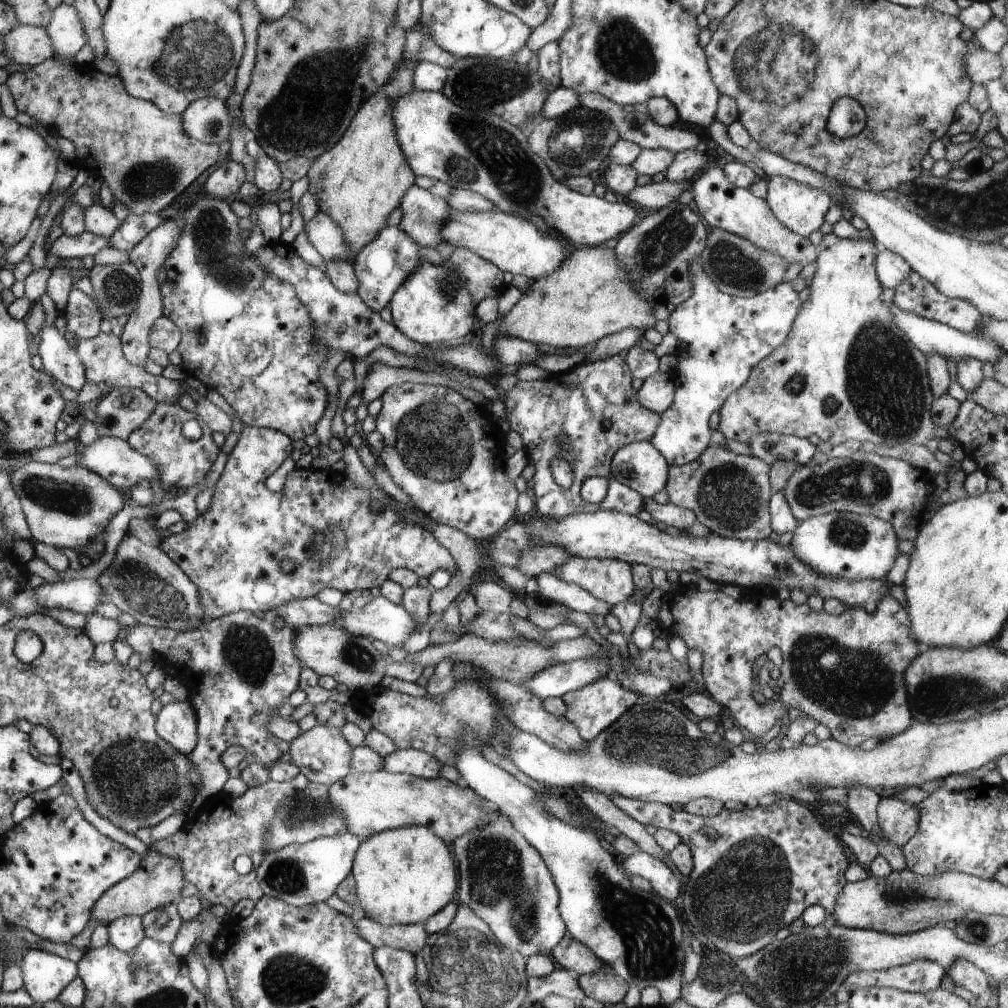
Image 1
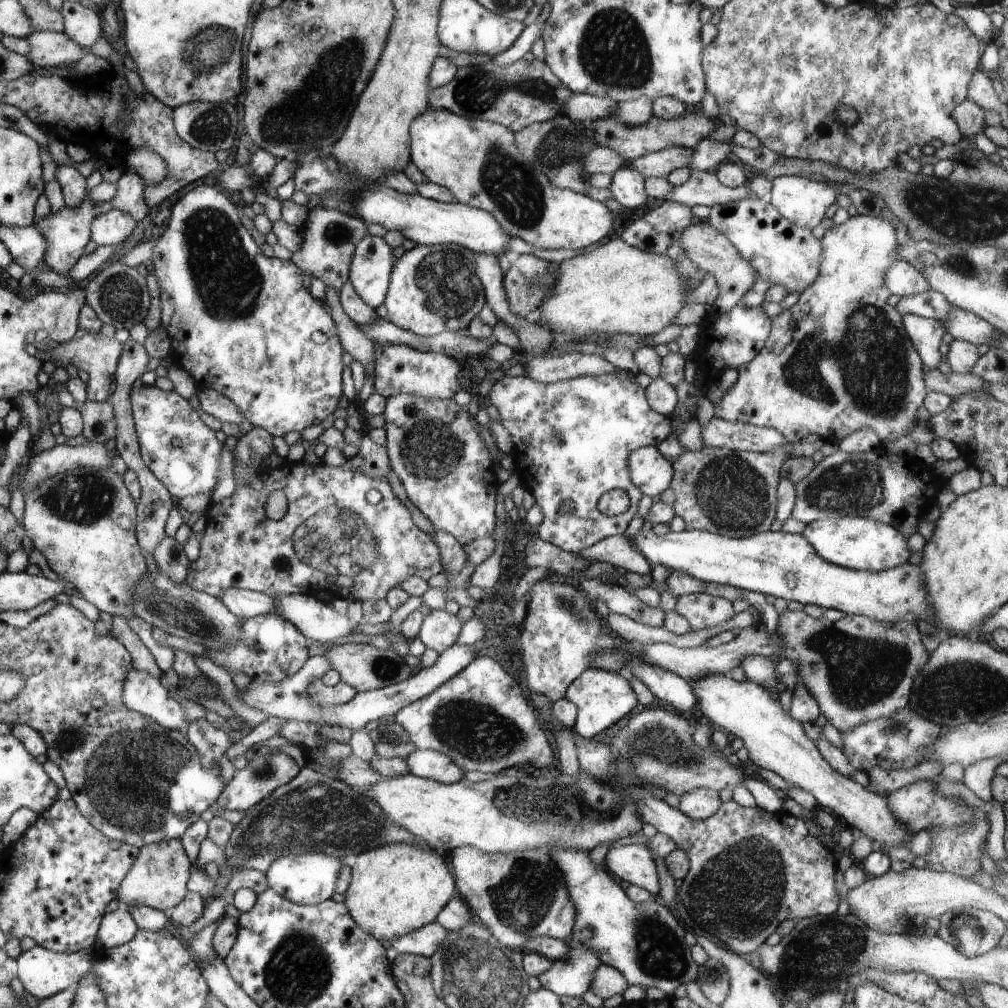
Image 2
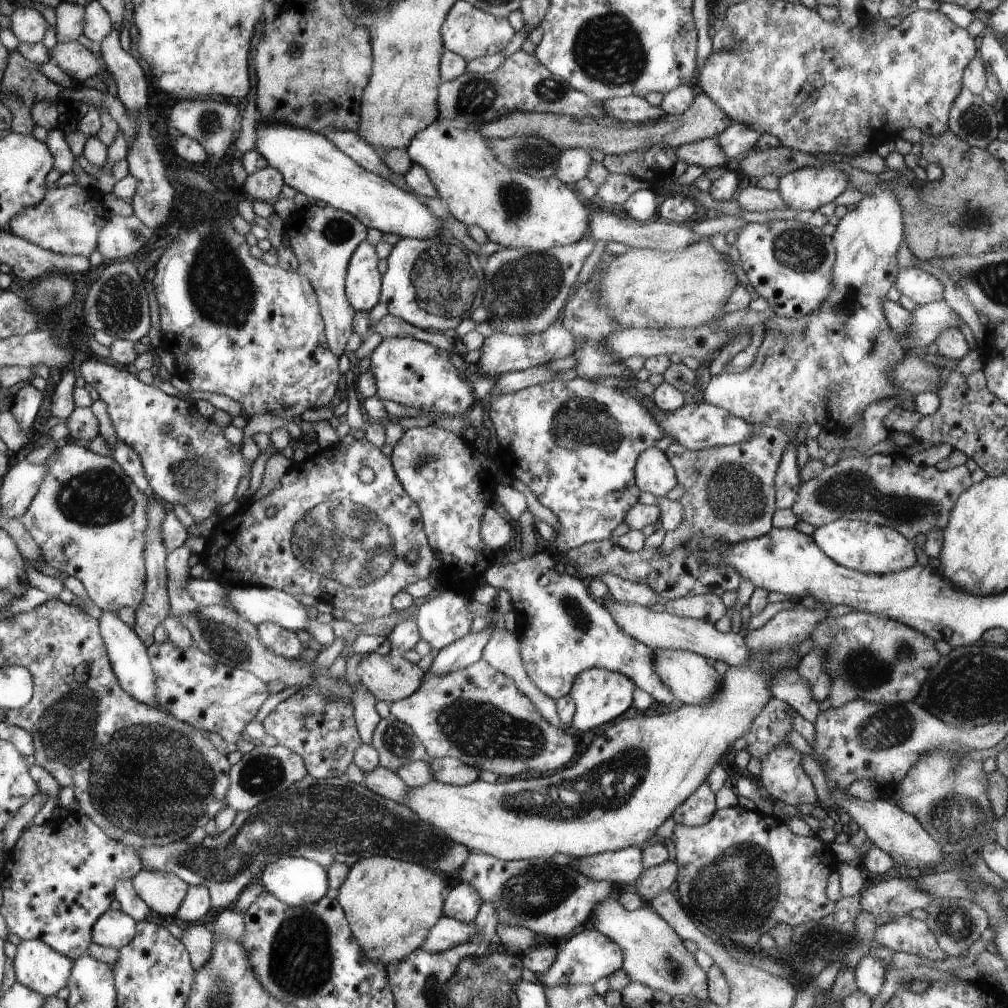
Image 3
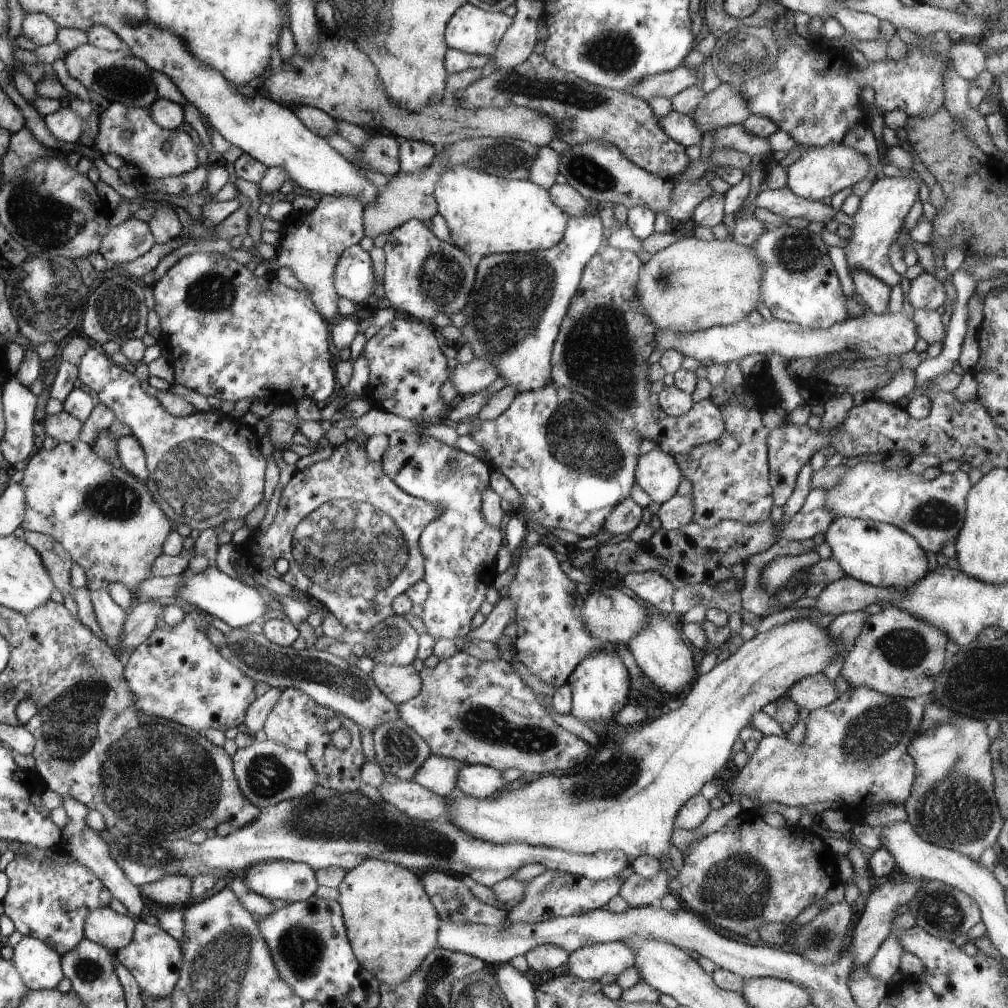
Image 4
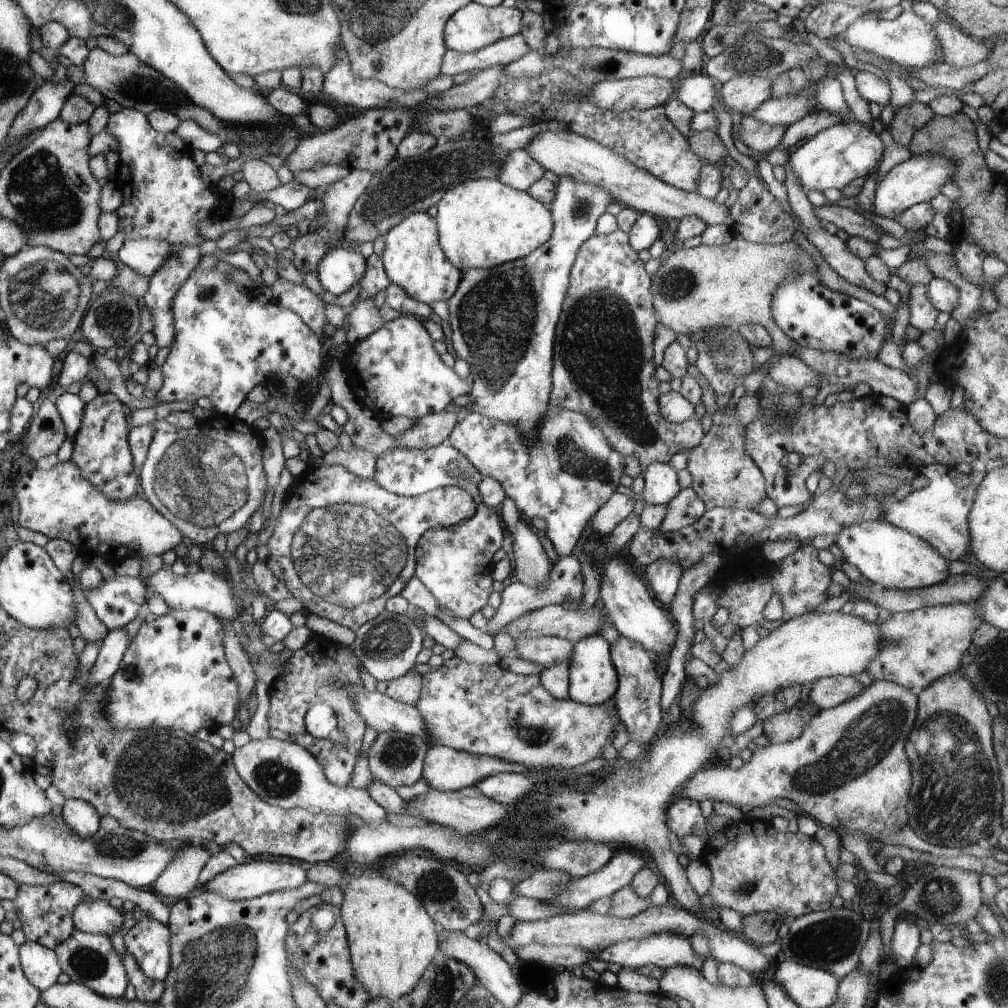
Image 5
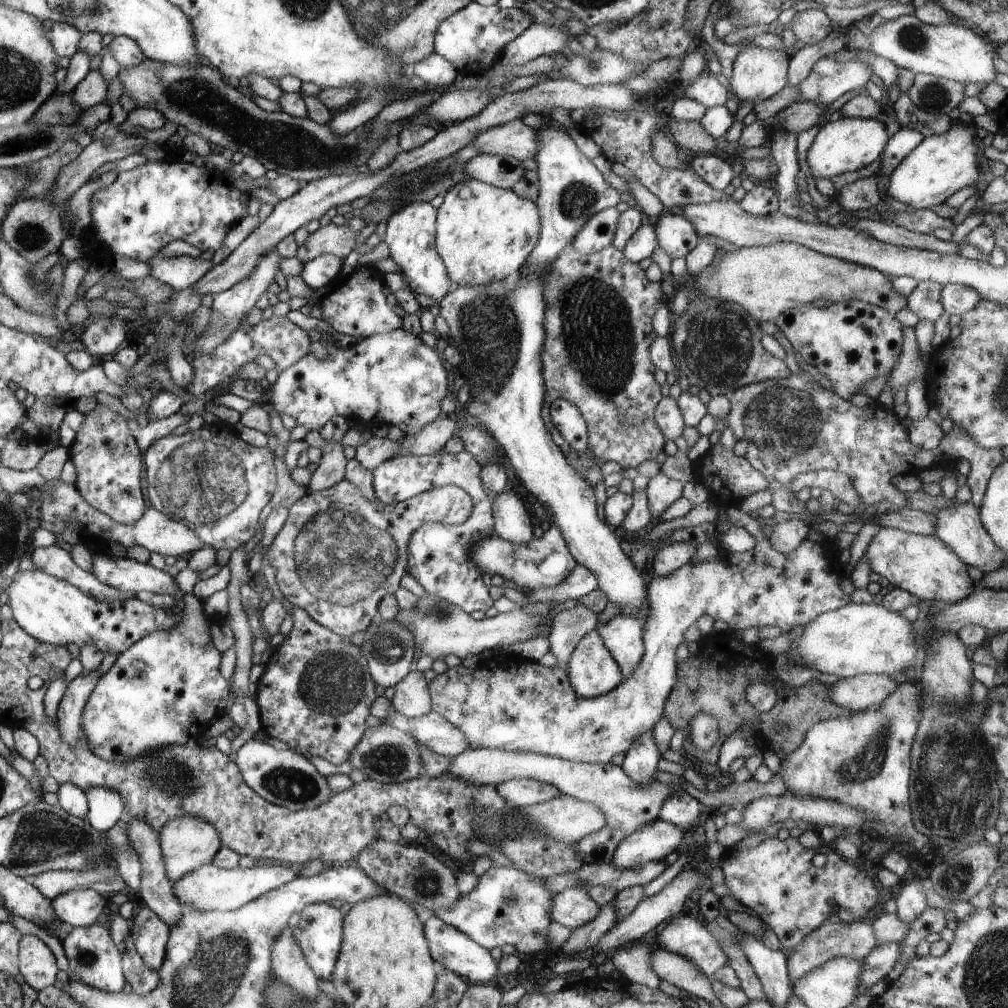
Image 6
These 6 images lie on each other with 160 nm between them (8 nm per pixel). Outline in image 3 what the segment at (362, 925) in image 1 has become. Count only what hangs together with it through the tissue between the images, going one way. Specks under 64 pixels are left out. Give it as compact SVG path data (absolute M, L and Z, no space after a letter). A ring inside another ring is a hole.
M444 917L432 928L420 949L429 953L446 952L455 946L474 941L478 932L474 921L462 922L452 917Z

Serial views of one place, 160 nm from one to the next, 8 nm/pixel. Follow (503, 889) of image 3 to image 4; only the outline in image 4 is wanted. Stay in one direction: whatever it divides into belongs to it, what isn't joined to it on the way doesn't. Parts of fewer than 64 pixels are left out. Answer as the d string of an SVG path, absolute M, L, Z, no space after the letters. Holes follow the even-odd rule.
M546 869L536 878L527 882L524 898L508 910L509 923L539 923L554 917L569 917L604 909L612 897L619 894L622 876L610 876L601 881L593 881L562 871Z

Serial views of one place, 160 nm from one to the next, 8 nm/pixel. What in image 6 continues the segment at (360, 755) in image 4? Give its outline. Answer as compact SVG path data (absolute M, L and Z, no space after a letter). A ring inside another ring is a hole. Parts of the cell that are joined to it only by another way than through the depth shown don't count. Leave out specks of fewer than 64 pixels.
M292 607L292 620L292 629L282 644L273 650L266 663L266 671L256 683L255 701L261 729L268 737L285 742L301 755L313 754L337 765L348 762L351 752L368 730L368 718L372 718L371 706L376 706L380 698L380 683L373 677L363 650L350 639L323 627L302 607Z

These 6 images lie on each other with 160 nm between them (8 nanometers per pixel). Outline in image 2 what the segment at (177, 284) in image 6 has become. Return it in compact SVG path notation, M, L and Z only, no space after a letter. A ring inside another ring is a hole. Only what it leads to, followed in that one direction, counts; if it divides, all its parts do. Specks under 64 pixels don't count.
M112 209L98 215L91 224L91 240L99 247L122 244L136 226L138 219L120 209Z

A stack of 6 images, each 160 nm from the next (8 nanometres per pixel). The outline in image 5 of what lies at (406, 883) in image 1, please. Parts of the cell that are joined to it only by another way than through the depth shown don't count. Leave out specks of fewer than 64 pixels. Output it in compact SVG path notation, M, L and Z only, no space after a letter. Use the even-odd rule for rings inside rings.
M376 867L376 872L370 878L360 872L351 876L340 908L347 934L354 978L368 992L370 999L394 1002L415 990L415 986L420 982L424 972L439 953L439 935L434 929L436 922L427 913L422 900L417 899L402 885L393 883L382 872L378 872L378 867Z

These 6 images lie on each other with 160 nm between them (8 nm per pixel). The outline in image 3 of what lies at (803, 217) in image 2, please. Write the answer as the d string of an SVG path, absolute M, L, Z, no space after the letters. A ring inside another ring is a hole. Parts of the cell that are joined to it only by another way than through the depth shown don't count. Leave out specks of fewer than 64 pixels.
M830 165L799 168L779 181L777 189L792 210L818 210L823 204L839 201L849 189L848 173Z

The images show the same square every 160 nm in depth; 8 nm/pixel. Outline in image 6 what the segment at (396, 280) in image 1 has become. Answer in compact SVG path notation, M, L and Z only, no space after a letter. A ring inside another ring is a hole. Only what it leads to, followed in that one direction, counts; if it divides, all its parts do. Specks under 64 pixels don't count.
M329 254L320 255L311 261L303 263L300 278L314 291L323 286L334 286L340 281L344 259Z

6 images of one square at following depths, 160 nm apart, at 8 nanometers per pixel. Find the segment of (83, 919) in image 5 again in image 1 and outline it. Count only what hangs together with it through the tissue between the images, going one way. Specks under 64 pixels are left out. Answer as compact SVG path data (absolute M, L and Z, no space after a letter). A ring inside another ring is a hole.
M140 916L119 917L110 922L108 928L108 943L120 951L132 952L140 946L147 937L144 931L143 918Z

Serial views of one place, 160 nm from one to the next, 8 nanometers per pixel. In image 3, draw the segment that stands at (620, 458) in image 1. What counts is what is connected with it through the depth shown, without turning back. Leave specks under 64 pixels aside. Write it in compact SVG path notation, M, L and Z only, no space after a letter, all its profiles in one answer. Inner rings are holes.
M648 447L637 458L635 483L642 492L651 492L657 498L667 496L677 484L674 468L664 451Z

